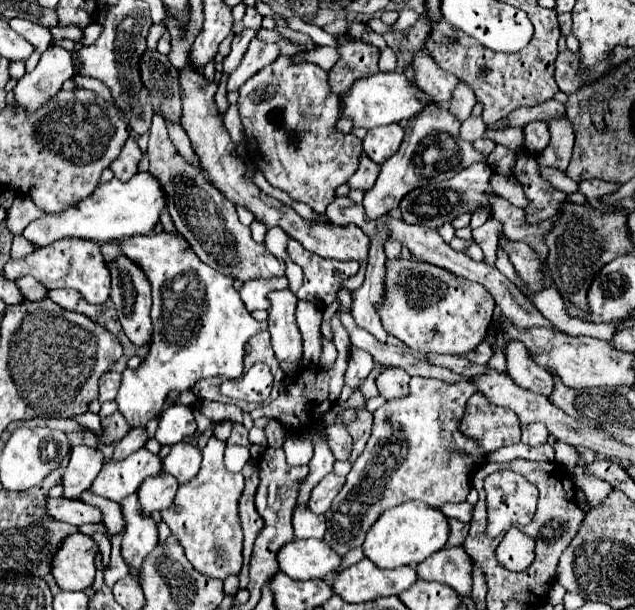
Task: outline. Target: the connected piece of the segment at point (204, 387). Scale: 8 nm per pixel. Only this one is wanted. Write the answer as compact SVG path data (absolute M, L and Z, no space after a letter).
M199 379L199 385L193 385L193 393L199 401L221 401L219 379Z

